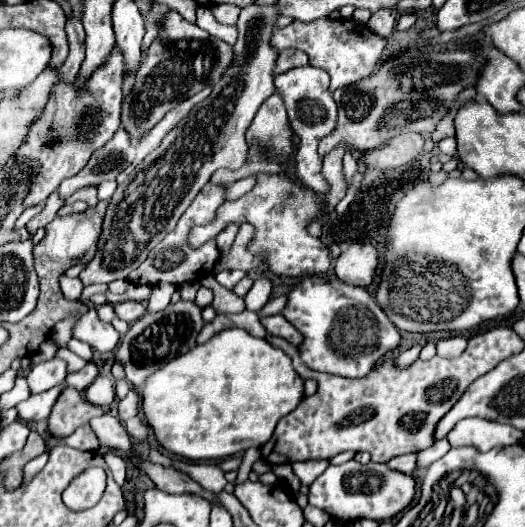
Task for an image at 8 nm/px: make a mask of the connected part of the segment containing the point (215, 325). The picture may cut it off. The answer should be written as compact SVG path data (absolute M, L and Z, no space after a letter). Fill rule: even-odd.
M244 310L240 314L220 314L212 322L204 324L204 328L202 328L200 336L198 336L198 344L208 342L214 334L218 334L218 332L222 332L226 328L242 328L242 330L250 332L256 338L266 338L266 332L264 332L264 326L260 324L258 314L250 312L250 310Z

